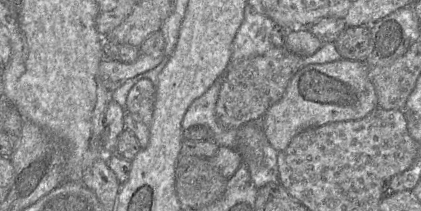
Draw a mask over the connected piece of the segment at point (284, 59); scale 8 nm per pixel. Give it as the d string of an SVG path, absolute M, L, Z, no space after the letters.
M273 47L262 55L231 60L220 79L221 88L216 104L216 115L227 128L239 129L246 123L259 122L265 112L284 95L292 77L300 70L304 57L287 48Z

